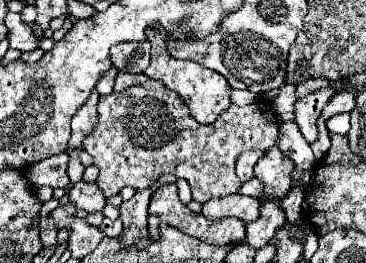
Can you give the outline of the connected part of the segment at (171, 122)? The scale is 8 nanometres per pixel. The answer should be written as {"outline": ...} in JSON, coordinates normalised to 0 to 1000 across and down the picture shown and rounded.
{"outline":[[[402,304],[391,327],[358,327],[342,350],[303,350],[298,365],[276,365],[270,380],[270,464],[249,510],[232,517],[227,570],[254,593],[254,624],[270,631],[265,707],[303,753],[325,738],[336,707],[363,707],[369,722],[407,715],[440,662],[478,662],[484,677],[505,677],[522,707],[527,760],[566,768],[577,753],[609,753],[642,738],[658,707],[658,684],[642,662],[648,601],[675,570],[730,578],[757,548],[762,525],[762,449],[746,426],[740,395],[724,380],[691,388],[680,403],[631,395],[626,418],[604,426],[582,471],[549,471],[522,433],[505,388],[440,304]]]}

